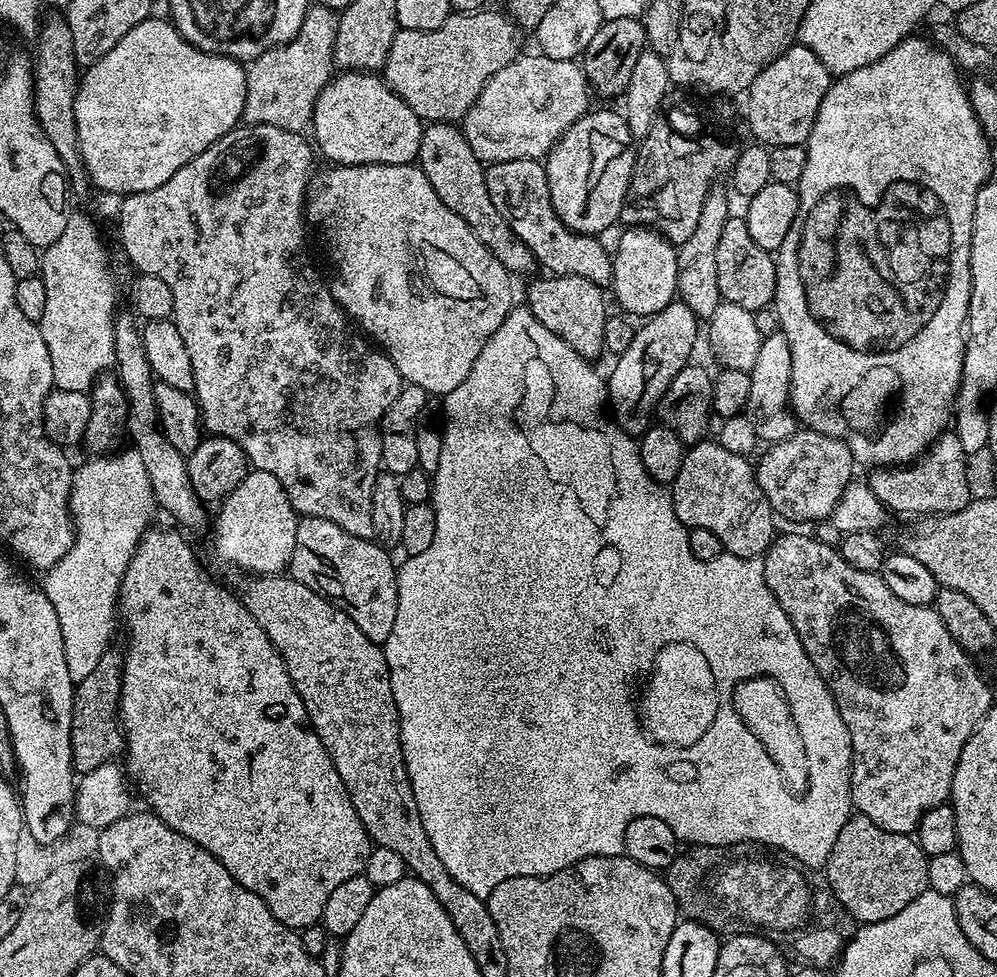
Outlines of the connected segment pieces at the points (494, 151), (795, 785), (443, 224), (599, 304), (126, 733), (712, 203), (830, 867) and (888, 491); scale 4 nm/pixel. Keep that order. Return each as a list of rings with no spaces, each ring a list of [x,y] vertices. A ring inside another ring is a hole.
[[[521,54],[486,82],[474,106],[464,115],[464,137],[485,165],[518,158],[543,161],[560,135],[590,111],[588,96],[590,85],[576,60]]]
[[[755,676],[743,680],[734,690],[732,707],[744,719],[744,725],[754,734],[754,738],[762,742],[762,746],[778,766],[785,785],[793,790],[804,787],[807,789],[810,749],[802,742],[802,734],[796,725],[796,715],[792,712],[792,706],[779,682],[772,676]]]
[[[415,163],[332,164],[324,167],[328,168],[322,169],[321,172],[319,169],[308,181],[304,215],[307,223],[311,227],[313,224],[324,235],[324,240],[328,243],[328,252],[332,255],[333,262],[336,263],[336,276],[340,280],[331,281],[332,297],[340,303],[344,315],[348,317],[349,321],[365,337],[375,341],[380,351],[390,358],[390,362],[394,362],[404,384],[422,386],[422,390],[426,390],[429,397],[432,398],[448,396],[454,390],[458,390],[458,386],[462,386],[462,382],[466,382],[466,374],[470,374],[482,346],[486,346],[486,342],[494,334],[494,330],[498,330],[498,326],[502,326],[502,322],[512,311],[514,307],[514,301],[512,301],[513,277],[506,270],[506,266],[502,266],[502,262],[498,262],[498,258],[494,258],[494,254],[490,254],[490,250],[486,250],[486,246],[482,246],[482,242],[478,242],[478,238],[474,238],[474,230],[470,230],[470,226],[466,226],[466,222],[462,222],[462,218],[458,218],[458,214],[454,214],[454,210],[450,210],[450,206],[446,206],[446,202],[442,202],[442,198],[438,198],[438,194],[434,194],[434,186],[430,186],[430,178],[426,178],[426,174]]]
[[[541,275],[541,280],[536,280],[528,288],[528,300],[526,306],[546,326],[546,330],[554,330],[574,354],[581,356],[583,360],[595,361],[595,356],[605,355],[602,330],[606,326],[606,318],[610,314],[609,309],[604,309],[605,289],[599,284],[590,282],[590,278],[578,278],[577,276],[553,276]]]
[[[149,527],[141,535],[140,545],[130,558],[130,566],[126,566],[126,574],[122,578],[118,616],[124,620],[124,628],[128,631],[128,649],[123,649],[123,672],[121,674],[121,694],[119,703],[119,724],[123,729],[123,743],[128,752],[126,772],[140,787],[142,795],[148,799],[147,807],[170,830],[190,838],[202,850],[206,850],[236,879],[246,890],[258,894],[262,902],[288,928],[303,930],[312,924],[320,923],[322,910],[326,910],[326,902],[330,893],[342,882],[361,875],[366,866],[366,858],[374,847],[369,840],[358,814],[354,810],[354,802],[350,802],[350,794],[346,794],[346,786],[342,786],[342,778],[338,778],[338,770],[334,770],[334,762],[328,751],[322,746],[318,734],[313,730],[306,714],[306,706],[294,690],[294,682],[290,682],[290,674],[278,654],[278,650],[270,642],[266,630],[258,626],[258,622],[244,607],[241,597],[236,596],[228,588],[223,588],[216,580],[208,580],[208,572],[200,565],[196,552],[179,536],[181,533],[167,532],[164,528]]]
[[[719,186],[713,187],[702,206],[698,226],[694,234],[683,241],[676,249],[678,258],[678,286],[676,287],[679,299],[684,301],[698,318],[707,318],[718,310],[722,302],[718,290],[718,242],[722,239],[722,230],[726,226],[730,209],[728,209],[729,193],[723,192]]]
[[[853,814],[838,830],[826,865],[826,879],[838,902],[856,922],[878,923],[905,910],[918,894],[929,891],[928,858],[909,833],[882,830],[870,818]]]
[[[948,430],[932,443],[931,448],[919,460],[903,466],[877,467],[873,471],[876,473],[867,477],[867,482],[870,490],[874,490],[876,500],[886,505],[889,513],[920,512],[916,514],[921,517],[945,516],[946,514],[954,514],[958,510],[962,510],[974,499],[972,484],[968,481],[968,464],[970,464],[970,460],[969,457],[964,455],[962,442],[958,442],[955,431]]]

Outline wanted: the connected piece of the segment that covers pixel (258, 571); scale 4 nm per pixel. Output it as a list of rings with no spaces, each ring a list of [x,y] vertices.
[[[249,471],[248,477],[230,495],[224,497],[219,508],[220,513],[214,516],[216,552],[226,563],[237,564],[242,571],[252,572],[248,574],[256,576],[275,576],[283,573],[291,565],[298,514],[286,494],[282,482],[278,482],[278,478],[274,474]]]

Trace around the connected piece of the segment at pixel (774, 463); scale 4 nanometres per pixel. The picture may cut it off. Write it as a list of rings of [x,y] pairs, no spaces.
[[[799,429],[797,433],[776,444],[768,444],[761,454],[760,461],[755,461],[756,481],[762,494],[768,500],[773,513],[777,517],[785,516],[788,520],[797,520],[804,524],[807,520],[824,520],[831,517],[838,498],[842,498],[842,490],[854,479],[854,461],[844,441],[830,438],[812,429]]]

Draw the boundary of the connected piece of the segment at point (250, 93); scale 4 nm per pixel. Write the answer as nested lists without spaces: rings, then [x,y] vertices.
[[[319,2],[313,3],[309,7],[306,18],[302,22],[302,26],[298,30],[298,34],[294,34],[294,38],[290,38],[290,42],[274,46],[270,50],[266,50],[261,54],[257,60],[251,61],[247,65],[246,71],[248,77],[246,78],[246,102],[244,103],[244,115],[242,117],[245,125],[261,124],[262,126],[282,126],[282,130],[290,130],[291,132],[303,133],[305,129],[312,123],[312,111],[316,105],[318,94],[322,94],[322,90],[328,84],[330,77],[334,72],[334,42],[336,41],[336,22],[338,16],[331,8],[323,8]]]

